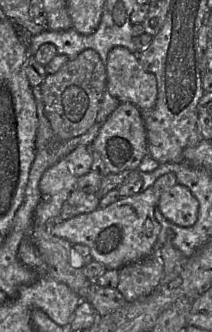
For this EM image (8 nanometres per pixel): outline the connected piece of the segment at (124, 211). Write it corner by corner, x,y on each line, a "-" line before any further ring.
174,173
159,177
144,191
126,198
120,198
105,208
97,208
87,214
57,221
52,227
54,236
69,241
72,245
83,244
90,249
93,260
102,263
106,269
119,270
126,264
153,255
153,248
161,227
154,214
161,193
177,184

